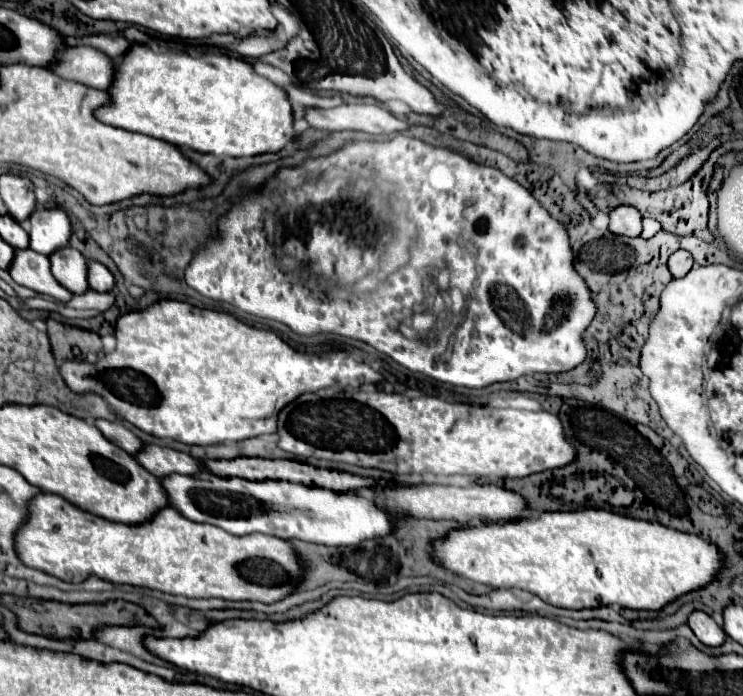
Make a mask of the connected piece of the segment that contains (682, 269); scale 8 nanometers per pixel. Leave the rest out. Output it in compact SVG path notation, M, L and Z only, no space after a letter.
M677 250L675 254L669 256L669 272L673 278L683 278L693 266L693 258L687 250Z

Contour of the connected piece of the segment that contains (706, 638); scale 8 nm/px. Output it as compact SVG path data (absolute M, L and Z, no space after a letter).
M693 612L691 616L689 616L689 628L693 630L693 634L705 644L705 646L711 646L711 648L715 648L715 646L721 646L723 642L725 642L725 638L727 638L727 634L723 632L723 628L719 628L717 624L715 624L715 620L709 616L709 614L705 614L705 612Z

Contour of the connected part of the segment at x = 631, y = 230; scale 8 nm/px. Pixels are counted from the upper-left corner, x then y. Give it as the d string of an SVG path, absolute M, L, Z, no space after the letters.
M619 206L611 214L609 230L617 236L639 236L641 234L641 214L633 206Z

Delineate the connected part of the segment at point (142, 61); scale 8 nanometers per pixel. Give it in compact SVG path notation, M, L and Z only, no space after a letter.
M133 44L125 54L123 62L117 66L117 76L109 88L113 102L99 108L95 114L101 122L153 136L171 142L181 148L191 148L195 152L207 154L229 154L229 156L257 156L267 152L279 152L287 142L297 138L293 128L293 108L289 104L287 92L273 84L269 78L259 76L251 70L249 62L243 62L225 54L205 54L201 58L191 58L189 54L173 52L153 52L149 46Z

